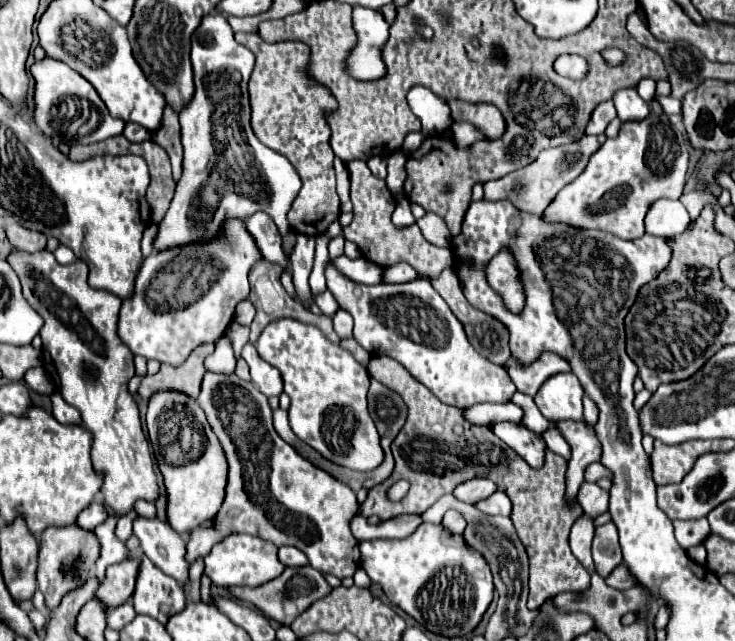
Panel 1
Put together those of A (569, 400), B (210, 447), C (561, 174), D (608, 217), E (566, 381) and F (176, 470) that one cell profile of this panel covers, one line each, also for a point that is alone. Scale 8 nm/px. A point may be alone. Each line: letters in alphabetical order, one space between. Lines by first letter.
A E
B F
C
D

